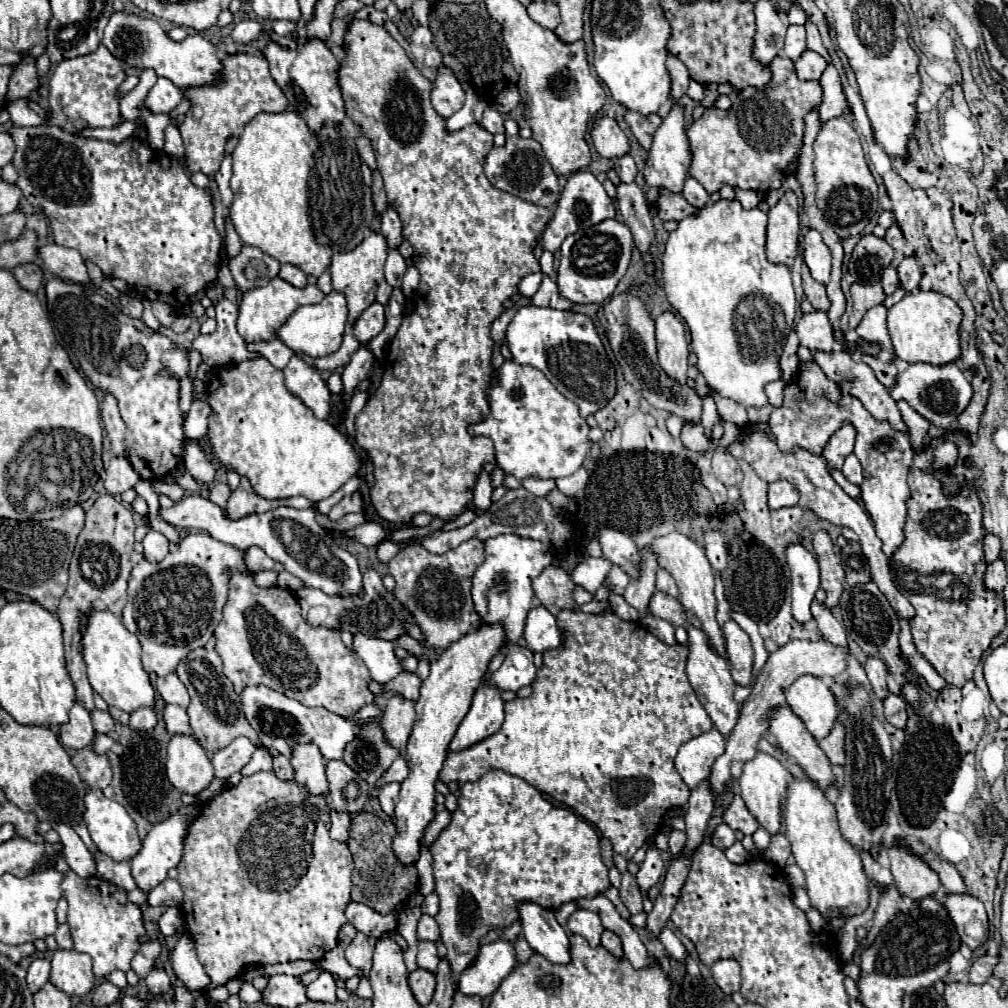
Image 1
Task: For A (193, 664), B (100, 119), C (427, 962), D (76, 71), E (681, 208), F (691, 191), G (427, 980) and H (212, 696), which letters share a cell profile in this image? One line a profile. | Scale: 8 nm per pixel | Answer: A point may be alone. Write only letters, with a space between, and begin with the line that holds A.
A H
B D
C
E
F
G

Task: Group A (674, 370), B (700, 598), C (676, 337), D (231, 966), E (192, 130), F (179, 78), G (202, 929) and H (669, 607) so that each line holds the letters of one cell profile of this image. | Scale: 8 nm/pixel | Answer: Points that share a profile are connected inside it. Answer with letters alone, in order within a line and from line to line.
A C
B
D G
E
F
H

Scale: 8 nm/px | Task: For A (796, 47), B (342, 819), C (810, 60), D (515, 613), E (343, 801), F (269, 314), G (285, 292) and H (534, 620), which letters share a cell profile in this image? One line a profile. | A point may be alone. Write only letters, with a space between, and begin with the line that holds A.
A
B
C
D
E
F G
H

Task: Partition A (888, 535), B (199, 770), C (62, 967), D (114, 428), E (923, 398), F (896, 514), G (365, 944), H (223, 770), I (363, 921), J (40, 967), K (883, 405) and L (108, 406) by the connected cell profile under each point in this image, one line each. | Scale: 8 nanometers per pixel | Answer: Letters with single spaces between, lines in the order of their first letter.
A F
B
C
D L
E
G
H
I
J
K

